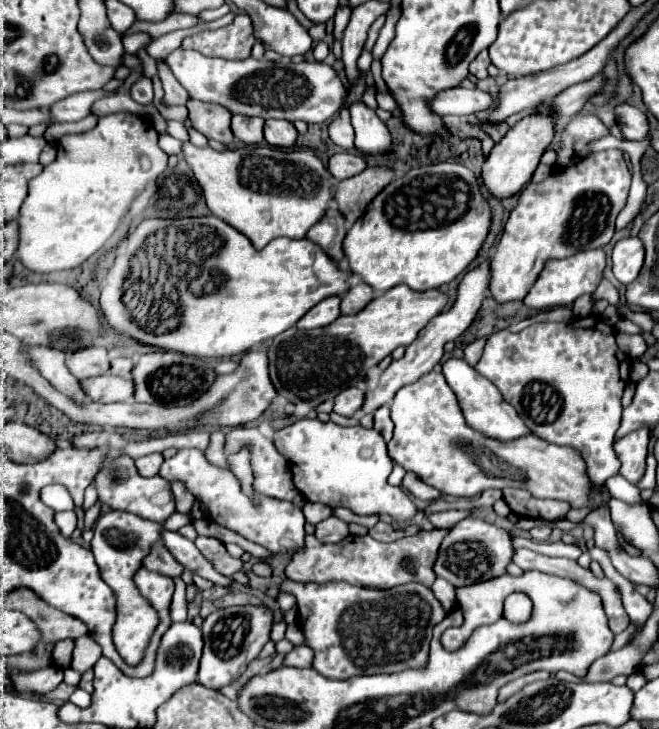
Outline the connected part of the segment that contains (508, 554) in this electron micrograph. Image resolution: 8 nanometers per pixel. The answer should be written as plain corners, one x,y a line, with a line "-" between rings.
471,516
455,524
443,538
443,544
439,548
439,558
435,562
435,574
439,578
449,580
455,588
485,582
505,574
505,568
513,560
513,554
515,554
513,534
509,530
485,522
483,518

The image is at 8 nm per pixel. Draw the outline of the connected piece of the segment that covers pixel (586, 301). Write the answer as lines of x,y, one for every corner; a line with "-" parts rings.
583,295
573,305
573,313
577,318
583,318
592,312
594,302
591,295

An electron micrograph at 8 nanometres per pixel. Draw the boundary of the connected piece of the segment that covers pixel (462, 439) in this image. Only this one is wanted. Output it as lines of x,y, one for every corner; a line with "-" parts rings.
431,370
415,384
403,386
393,402
395,432
389,448
389,458
417,474
425,484
451,496
477,496
487,488
525,488
539,498
555,498
571,502
571,508
587,506
591,480
585,472
585,462
571,448
547,444
535,434
521,436
513,442
489,438
467,426
453,390
447,386
439,370

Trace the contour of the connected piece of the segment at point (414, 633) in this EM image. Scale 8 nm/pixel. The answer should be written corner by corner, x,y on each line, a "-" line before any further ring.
283,580
279,592
293,594
297,600
297,626
305,634
303,644
313,650
311,666
335,680
425,666
433,626
447,614
431,588
419,582
391,590
369,590
347,582
301,584

